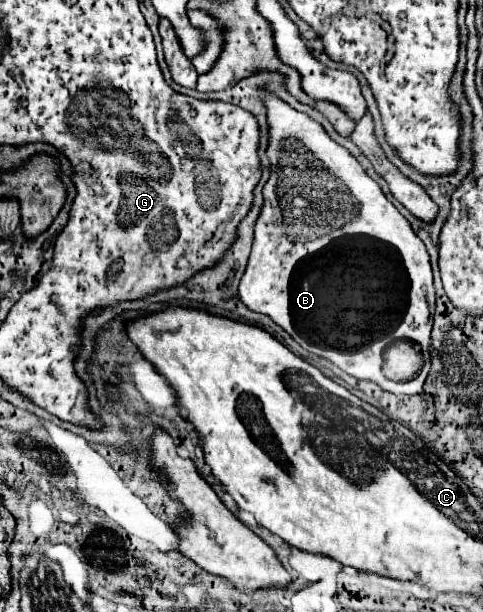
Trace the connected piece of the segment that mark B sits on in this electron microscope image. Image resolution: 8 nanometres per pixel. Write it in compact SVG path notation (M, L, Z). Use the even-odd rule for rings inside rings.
M266 94L264 104L268 108L268 158L272 166L270 180L264 186L264 208L254 228L250 262L238 288L242 304L272 318L304 350L330 360L350 376L370 380L396 396L420 394L430 370L430 336L436 306L432 268L424 242L384 196L378 182L318 122L296 112L274 94ZM400 338L414 340L424 352L424 370L408 382L392 382L382 374L382 350Z

